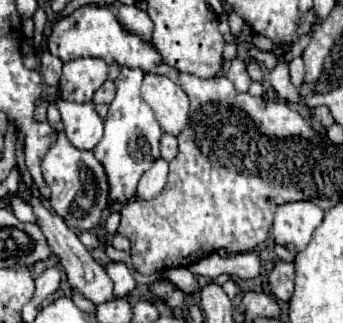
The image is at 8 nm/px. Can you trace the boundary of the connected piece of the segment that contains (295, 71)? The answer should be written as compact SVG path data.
M297 57L297 59L293 59L291 63L289 63L289 77L291 77L291 83L295 85L295 87L301 87L303 85L303 61L301 61L301 57Z

